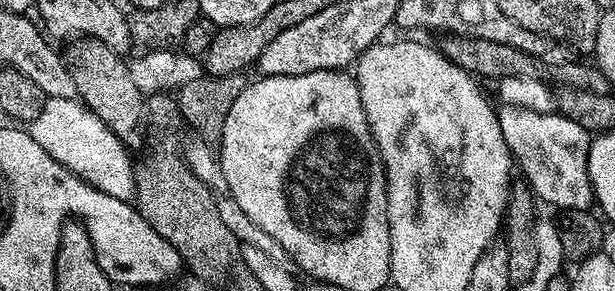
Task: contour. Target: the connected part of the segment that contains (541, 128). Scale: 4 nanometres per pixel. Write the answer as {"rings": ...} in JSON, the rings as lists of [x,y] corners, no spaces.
{"rings":[[[504,104],[498,108],[502,138],[508,147],[515,167],[520,168],[532,195],[541,205],[553,204],[559,210],[591,209],[594,204],[592,183],[588,177],[588,146],[590,134],[578,122],[561,116],[559,111],[535,112]]]}

